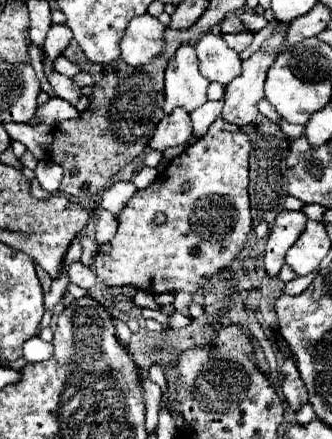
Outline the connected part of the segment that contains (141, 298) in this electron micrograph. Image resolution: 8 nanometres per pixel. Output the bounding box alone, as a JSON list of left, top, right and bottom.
[133,290,161,310]

